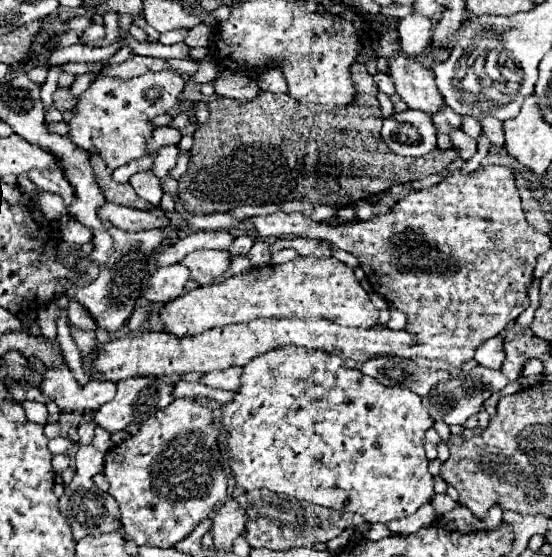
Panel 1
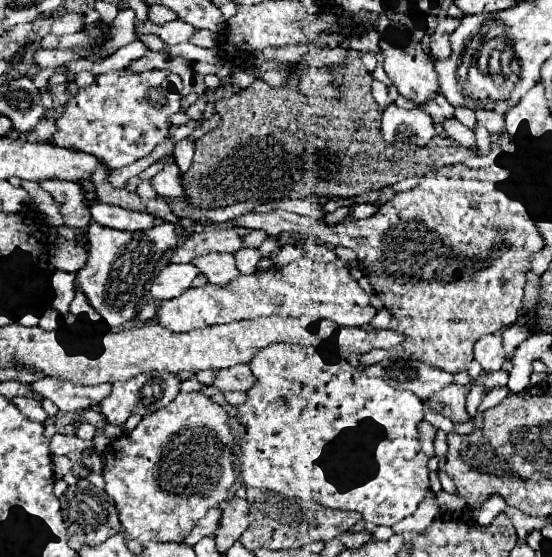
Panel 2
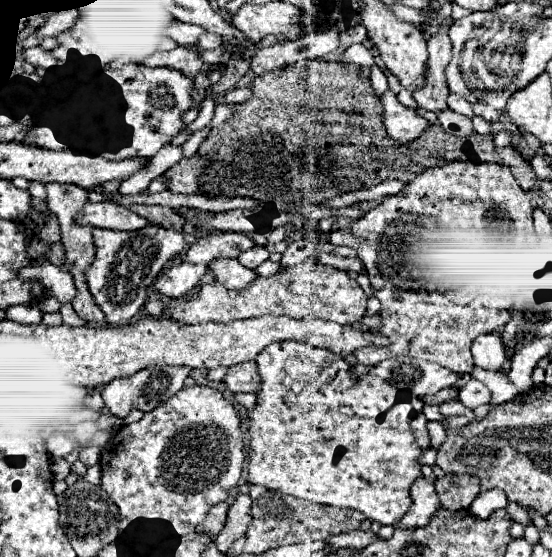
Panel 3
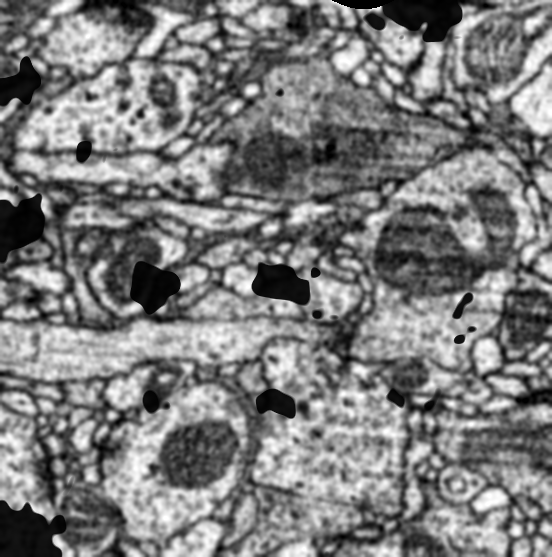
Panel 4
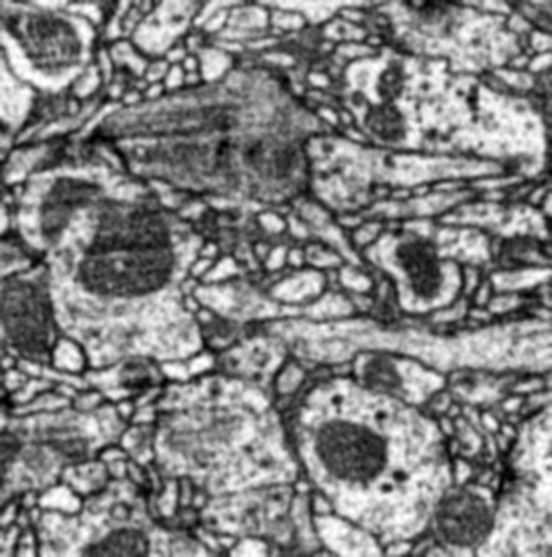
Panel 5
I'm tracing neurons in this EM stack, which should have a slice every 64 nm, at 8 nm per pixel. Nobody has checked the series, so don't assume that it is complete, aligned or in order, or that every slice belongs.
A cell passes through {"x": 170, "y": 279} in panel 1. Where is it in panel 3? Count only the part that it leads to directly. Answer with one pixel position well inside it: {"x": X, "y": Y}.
{"x": 177, "y": 282}

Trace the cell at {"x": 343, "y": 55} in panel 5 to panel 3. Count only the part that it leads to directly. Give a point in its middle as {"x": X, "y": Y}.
{"x": 187, "y": 61}

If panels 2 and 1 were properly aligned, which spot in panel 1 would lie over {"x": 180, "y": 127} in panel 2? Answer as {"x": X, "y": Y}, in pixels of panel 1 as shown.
{"x": 180, "y": 127}

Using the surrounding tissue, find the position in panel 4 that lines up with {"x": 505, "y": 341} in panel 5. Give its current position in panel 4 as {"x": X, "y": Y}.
{"x": 46, "y": 341}

